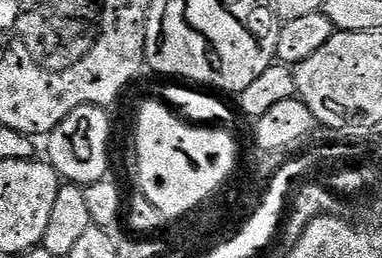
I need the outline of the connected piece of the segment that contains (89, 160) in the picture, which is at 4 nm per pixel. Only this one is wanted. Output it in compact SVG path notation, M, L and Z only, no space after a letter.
M82 105L77 107L56 129L46 138L46 160L59 172L64 182L88 186L95 181L102 181L108 176L107 152L111 149L111 121L107 118L108 110L97 105Z

